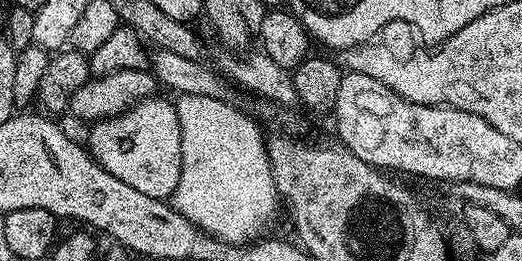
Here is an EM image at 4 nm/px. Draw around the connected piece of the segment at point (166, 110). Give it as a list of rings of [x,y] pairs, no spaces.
[[[150,97],[110,119],[98,119],[89,131],[87,150],[119,181],[147,193],[147,197],[168,200],[179,185],[181,172],[181,126],[172,102]]]

